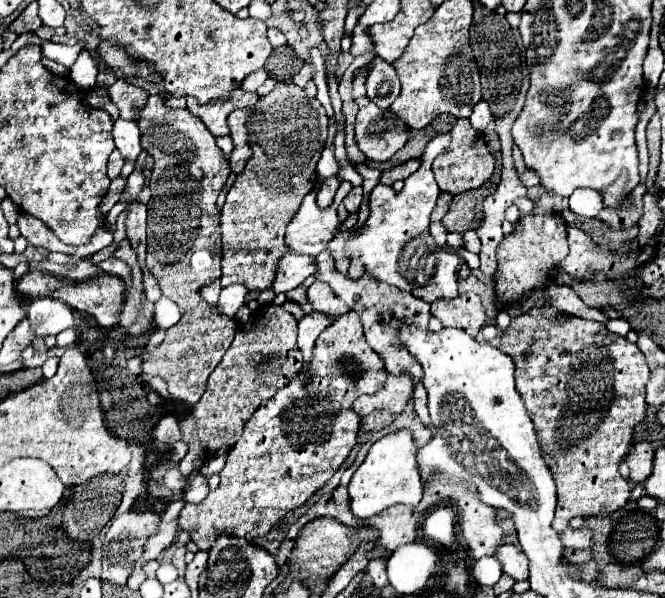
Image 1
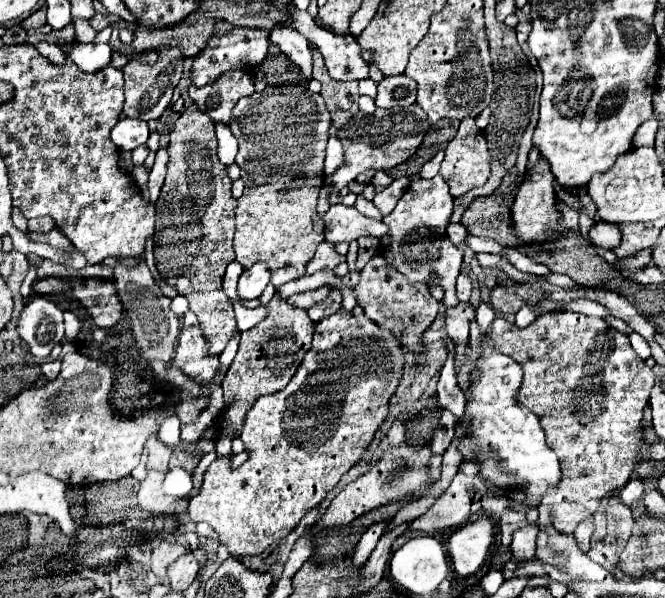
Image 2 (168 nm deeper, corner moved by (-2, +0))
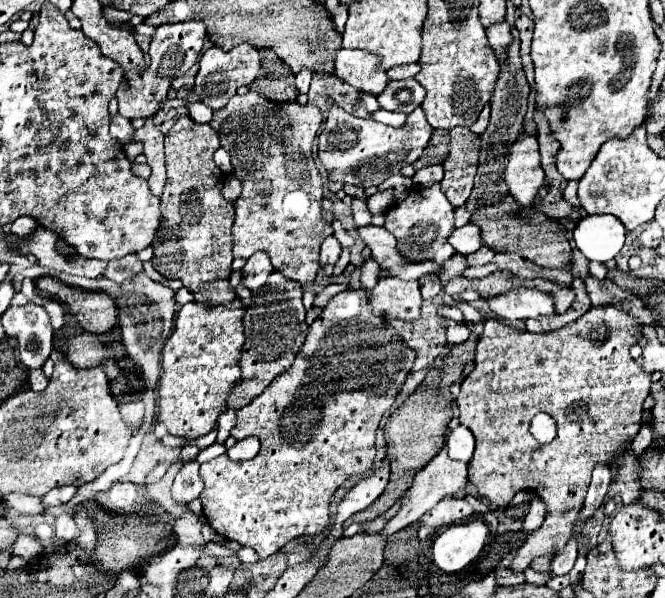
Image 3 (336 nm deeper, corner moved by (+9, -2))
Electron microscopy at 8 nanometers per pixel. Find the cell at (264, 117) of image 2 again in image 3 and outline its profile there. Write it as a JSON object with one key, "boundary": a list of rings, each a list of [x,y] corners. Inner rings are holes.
{"boundary":[[[257,93],[235,95],[231,101],[217,109],[211,119],[211,127],[217,131],[221,145],[231,153],[233,173],[243,183],[243,193],[235,203],[235,223],[233,223],[233,257],[249,257],[259,249],[271,255],[275,271],[285,277],[299,281],[301,285],[311,285],[319,271],[319,251],[325,238],[333,234],[333,229],[322,215],[323,183],[315,167],[311,145],[321,127],[321,111],[315,105],[299,107],[293,103],[265,101]]]}

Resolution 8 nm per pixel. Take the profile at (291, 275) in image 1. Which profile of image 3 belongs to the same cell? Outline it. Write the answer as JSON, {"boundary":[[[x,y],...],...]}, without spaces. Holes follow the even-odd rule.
{"boundary":[[[331,235],[323,241],[321,245],[321,265],[335,265],[335,261],[339,259],[339,253],[341,253],[341,243]]]}

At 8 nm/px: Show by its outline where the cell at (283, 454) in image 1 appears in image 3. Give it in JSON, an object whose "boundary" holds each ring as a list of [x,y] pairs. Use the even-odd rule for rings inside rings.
{"boundary":[[[349,289],[349,291],[343,291],[343,293],[335,295],[329,301],[329,305],[323,309],[323,313],[309,325],[307,339],[305,339],[305,343],[301,347],[301,353],[295,357],[293,365],[285,373],[281,373],[277,379],[273,379],[273,385],[269,385],[265,389],[265,393],[261,393],[261,397],[255,397],[249,405],[245,405],[243,409],[237,411],[237,425],[231,429],[231,435],[235,439],[245,439],[245,437],[255,435],[261,441],[259,453],[253,459],[249,459],[249,461],[231,461],[227,455],[221,455],[221,457],[215,457],[215,459],[211,459],[211,461],[201,465],[201,479],[205,483],[205,489],[201,493],[201,503],[203,503],[203,515],[205,515],[207,523],[219,535],[223,535],[225,539],[237,541],[237,543],[241,543],[245,547],[253,547],[259,553],[261,559],[277,553],[285,543],[289,543],[295,537],[323,533],[329,527],[329,517],[331,517],[329,505],[331,505],[331,499],[333,499],[335,491],[339,487],[343,487],[343,483],[347,479],[363,477],[367,471],[373,469],[375,433],[377,433],[379,421],[381,421],[383,413],[393,405],[393,401],[395,401],[397,393],[401,391],[401,387],[403,387],[403,383],[405,383],[415,359],[417,359],[417,353],[409,345],[405,345],[405,341],[397,335],[397,331],[383,317],[377,317],[373,313],[373,309],[367,303],[367,293],[363,289]]]}

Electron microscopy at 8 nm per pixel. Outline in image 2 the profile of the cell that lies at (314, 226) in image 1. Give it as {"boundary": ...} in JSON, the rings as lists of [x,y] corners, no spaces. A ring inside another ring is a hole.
{"boundary":[[[342,203],[330,205],[330,209],[322,215],[326,231],[324,231],[324,241],[326,243],[342,243],[342,241],[354,241],[362,235],[374,235],[380,237],[384,235],[386,227],[382,221],[368,219],[360,215],[354,207],[346,207]]]}

